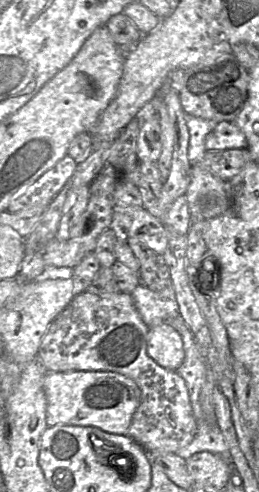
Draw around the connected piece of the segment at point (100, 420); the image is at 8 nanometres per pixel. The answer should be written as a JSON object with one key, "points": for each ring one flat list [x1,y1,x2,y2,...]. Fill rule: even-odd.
{"points":[[111,371,47,372,43,388,48,426,93,426,118,435,127,434,141,396,140,388,131,378]]}

